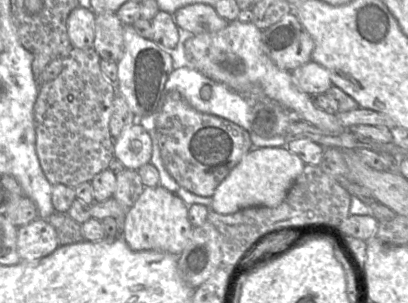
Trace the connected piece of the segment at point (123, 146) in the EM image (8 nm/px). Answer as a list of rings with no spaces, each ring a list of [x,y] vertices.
[[[132,124],[114,139],[114,155],[126,169],[138,170],[151,163],[152,140],[141,124]]]

